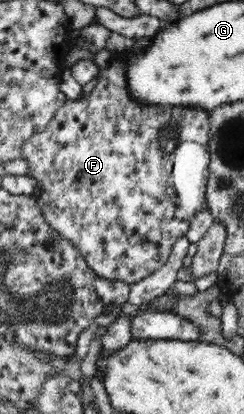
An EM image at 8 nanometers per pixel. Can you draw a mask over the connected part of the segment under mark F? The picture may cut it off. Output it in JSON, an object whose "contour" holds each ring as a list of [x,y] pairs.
{"contour":[[[139,38],[129,42],[128,48],[120,55],[114,56],[107,67],[100,70],[99,80],[93,91],[77,100],[67,100],[63,106],[59,107],[55,117],[49,122],[45,130],[33,134],[31,138],[21,148],[21,158],[28,162],[30,171],[27,175],[35,177],[39,188],[33,192],[35,202],[39,209],[43,211],[47,222],[63,237],[70,240],[79,250],[79,253],[86,260],[89,268],[99,278],[108,278],[113,281],[125,282],[128,285],[135,284],[143,280],[146,276],[153,274],[163,266],[171,255],[175,241],[185,236],[189,225],[197,212],[206,206],[206,186],[208,183],[210,154],[208,148],[210,123],[207,111],[189,107],[161,107],[152,105],[143,107],[137,99],[133,99],[128,92],[128,82],[126,82],[126,64],[122,56],[131,49],[145,50],[151,46],[151,39]]]}

